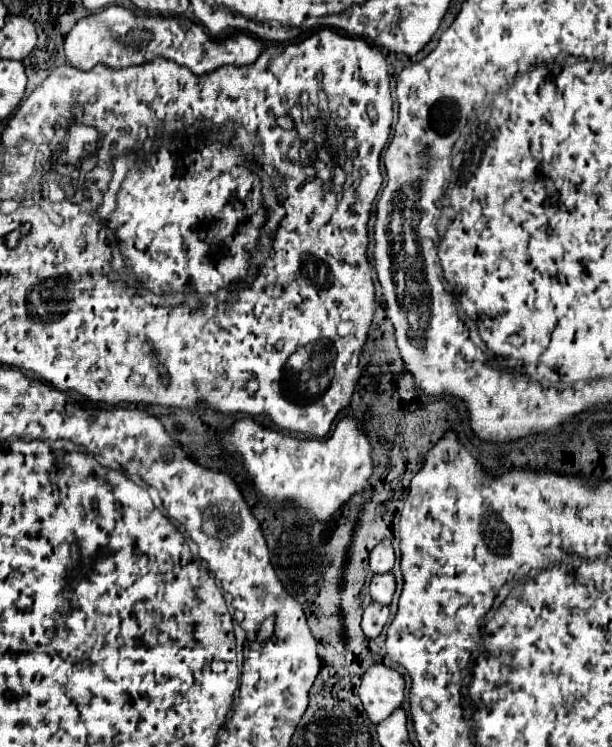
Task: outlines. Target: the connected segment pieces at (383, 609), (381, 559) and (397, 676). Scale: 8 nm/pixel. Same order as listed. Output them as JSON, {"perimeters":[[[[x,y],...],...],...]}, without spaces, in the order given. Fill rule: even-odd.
{"perimeters":[[[[373,601],[363,613],[363,633],[367,637],[377,637],[389,619],[389,607]]],[[[385,539],[371,551],[369,567],[373,573],[387,573],[393,569],[393,565],[395,565],[395,551],[393,551],[391,541]]],[[[375,663],[365,671],[359,687],[359,697],[373,725],[381,723],[385,717],[389,717],[389,713],[393,713],[393,709],[401,707],[403,689],[405,679],[397,669]]]]}

